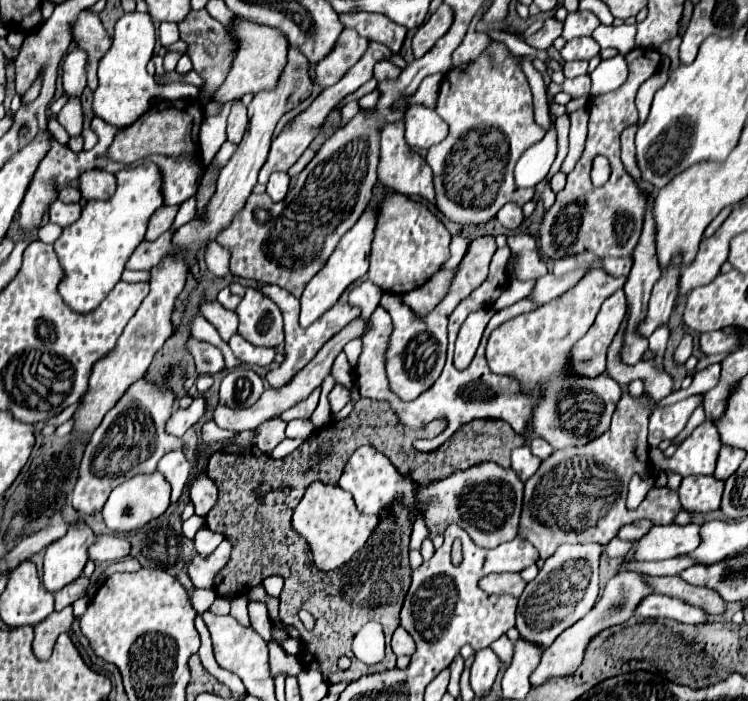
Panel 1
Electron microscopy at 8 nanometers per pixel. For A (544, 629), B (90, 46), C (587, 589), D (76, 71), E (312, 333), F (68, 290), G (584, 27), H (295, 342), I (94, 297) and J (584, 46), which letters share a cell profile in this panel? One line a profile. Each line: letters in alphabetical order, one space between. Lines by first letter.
A C
B
D
E H
F I
G
J

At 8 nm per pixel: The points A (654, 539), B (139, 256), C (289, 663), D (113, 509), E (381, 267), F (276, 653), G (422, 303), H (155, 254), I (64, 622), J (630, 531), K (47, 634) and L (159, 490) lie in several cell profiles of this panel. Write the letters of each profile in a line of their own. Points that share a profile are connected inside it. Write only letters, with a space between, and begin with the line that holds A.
A
B H
C F
D L
E
G
I K
J

